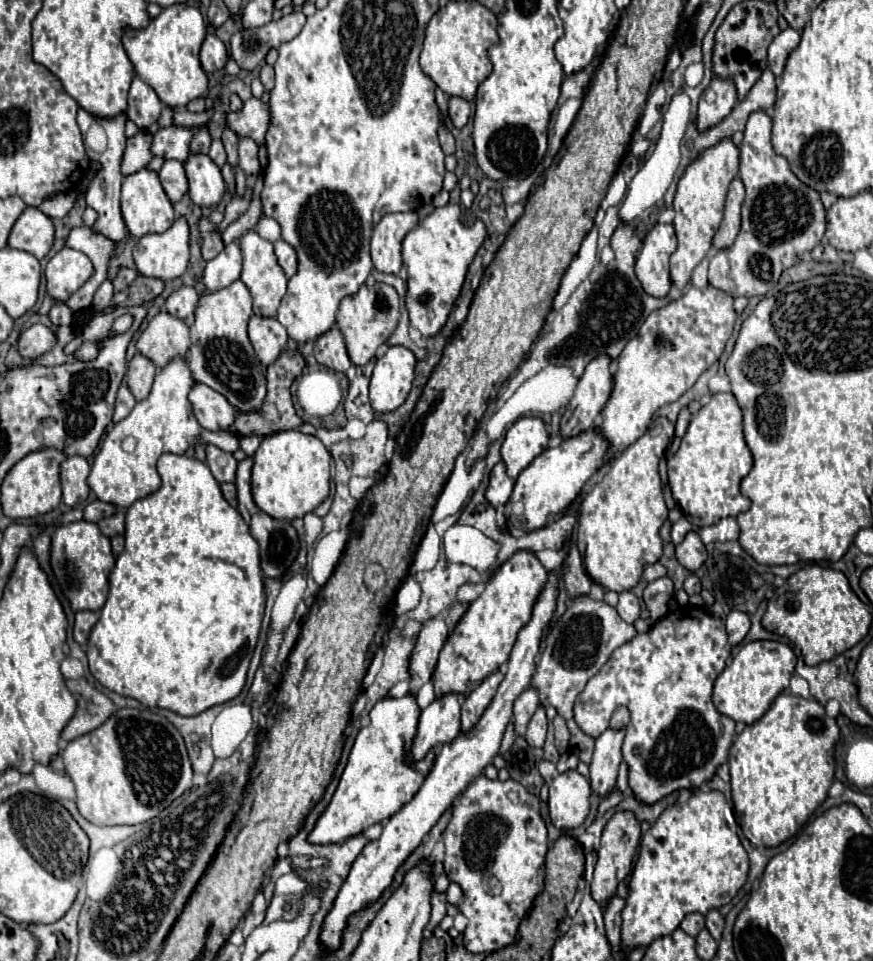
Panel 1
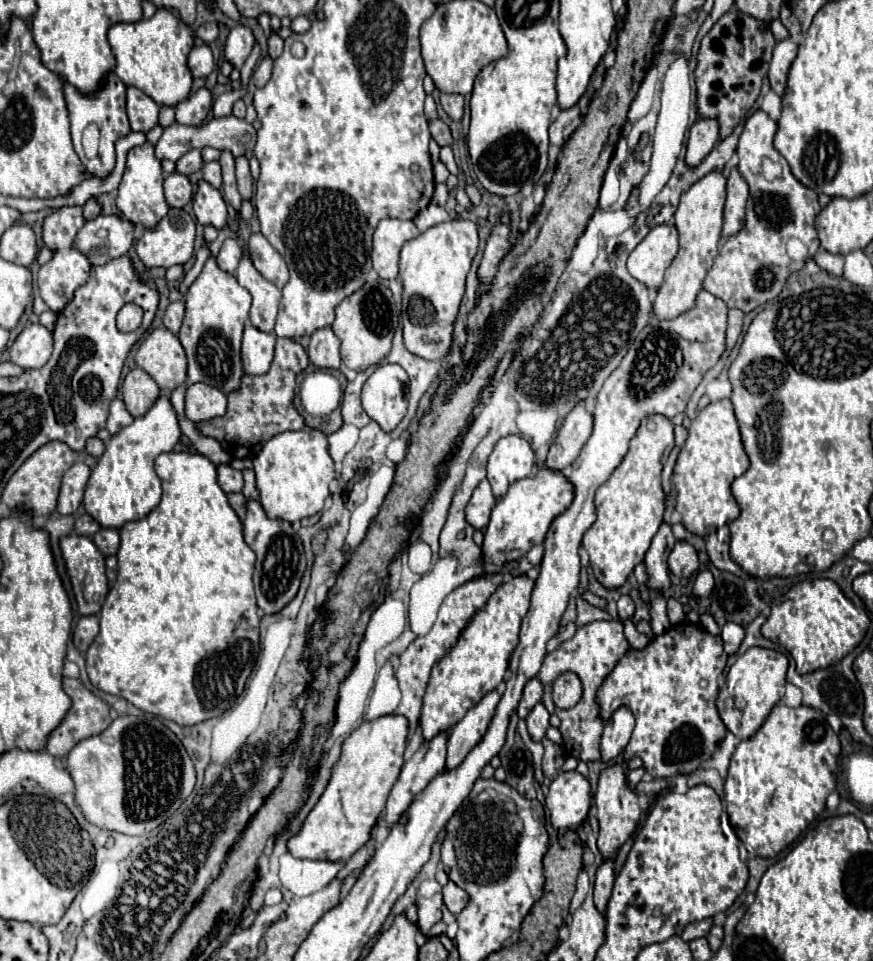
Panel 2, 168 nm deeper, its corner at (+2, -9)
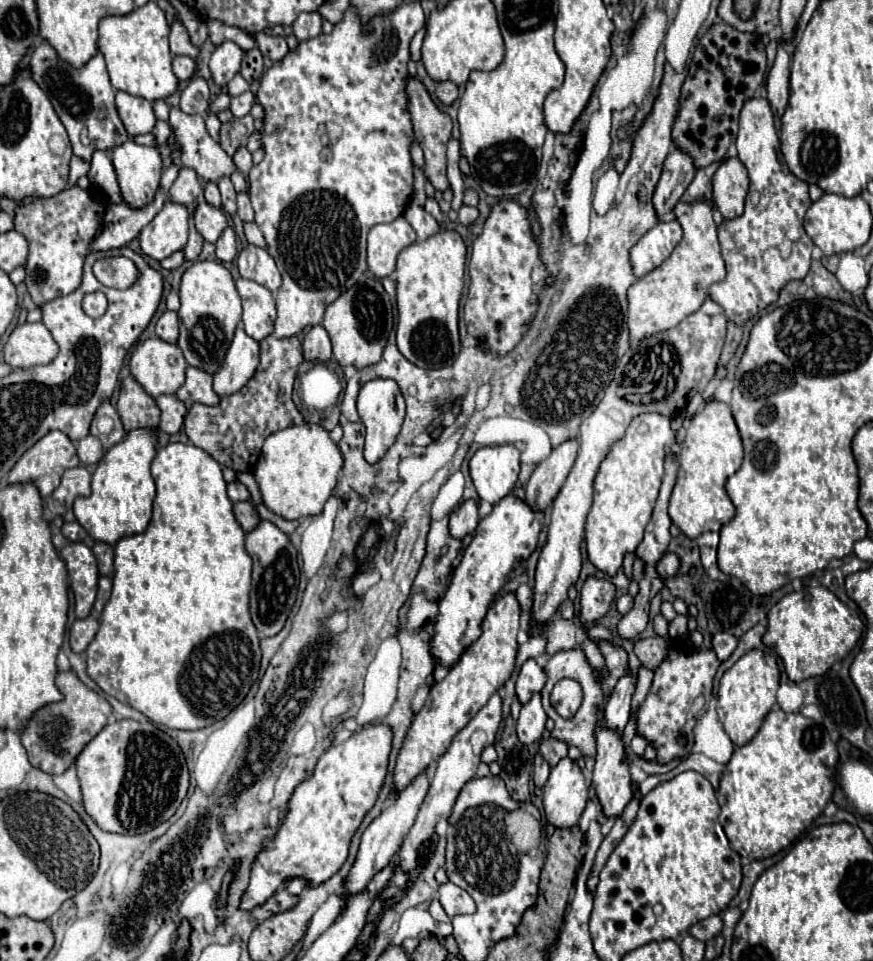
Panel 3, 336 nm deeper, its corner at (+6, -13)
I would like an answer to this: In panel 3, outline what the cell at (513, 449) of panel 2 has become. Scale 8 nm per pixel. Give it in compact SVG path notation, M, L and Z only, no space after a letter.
M514 445L480 447L470 461L470 475L478 497L492 505L514 489L518 473L520 451Z

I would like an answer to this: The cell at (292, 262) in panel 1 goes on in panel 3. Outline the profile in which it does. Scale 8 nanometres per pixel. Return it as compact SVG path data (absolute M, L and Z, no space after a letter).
M246 245L238 253L238 269L242 277L268 287L272 293L276 293L282 285L282 277L274 259L262 247Z

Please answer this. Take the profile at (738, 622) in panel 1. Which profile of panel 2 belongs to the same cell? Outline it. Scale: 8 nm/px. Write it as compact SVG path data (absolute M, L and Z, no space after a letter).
M726 623L722 627L720 635L722 635L722 641L724 641L724 651L728 655L734 655L738 651L742 639L744 639L744 629L740 625L736 625L736 623Z

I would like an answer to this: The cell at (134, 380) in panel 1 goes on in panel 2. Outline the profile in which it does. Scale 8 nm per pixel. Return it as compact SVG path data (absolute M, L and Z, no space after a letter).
M136 367L124 377L122 395L124 395L126 409L136 419L136 417L142 417L156 403L162 391L146 371Z

